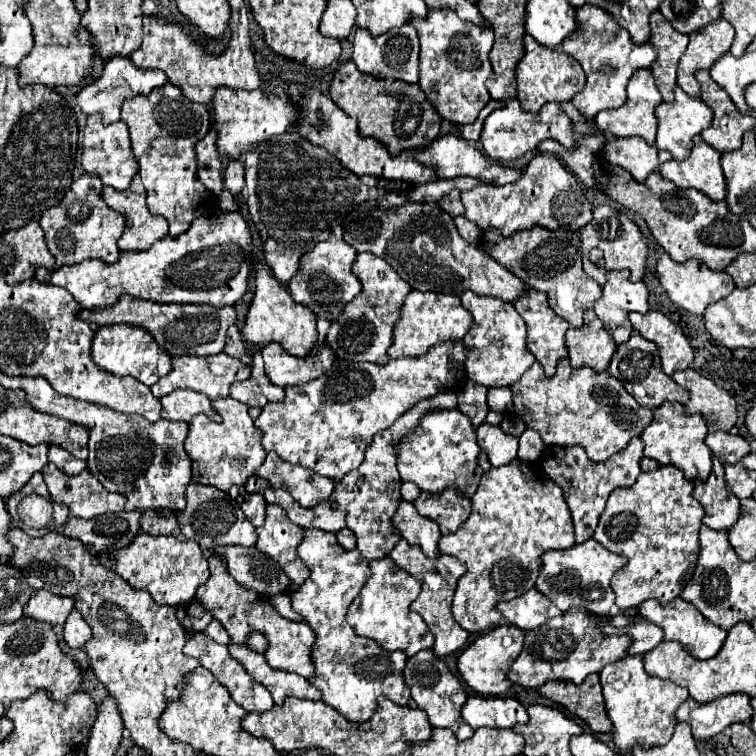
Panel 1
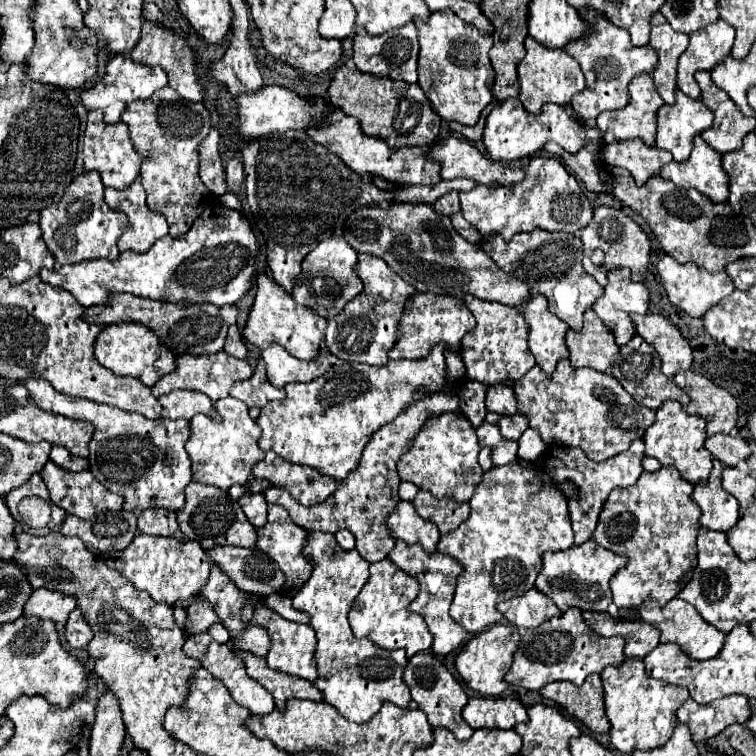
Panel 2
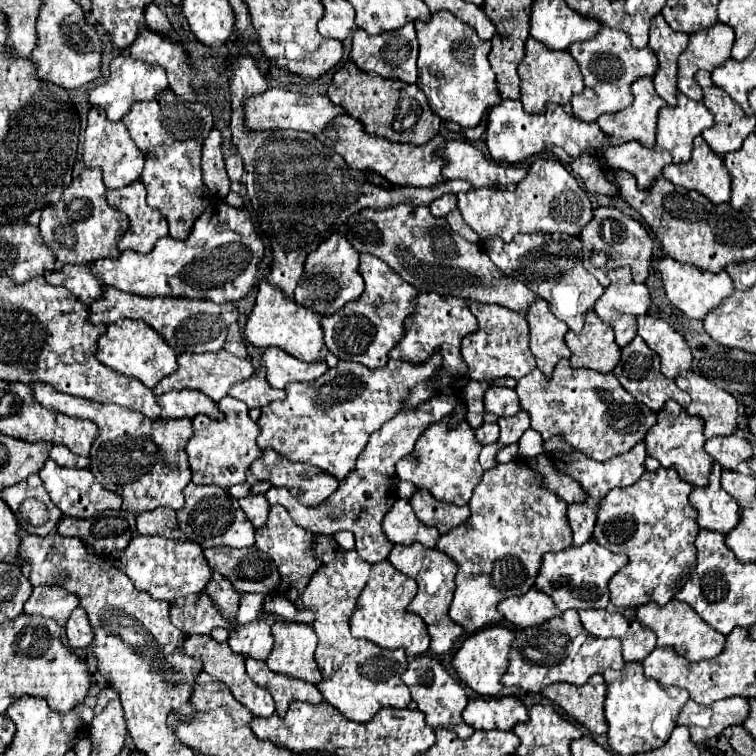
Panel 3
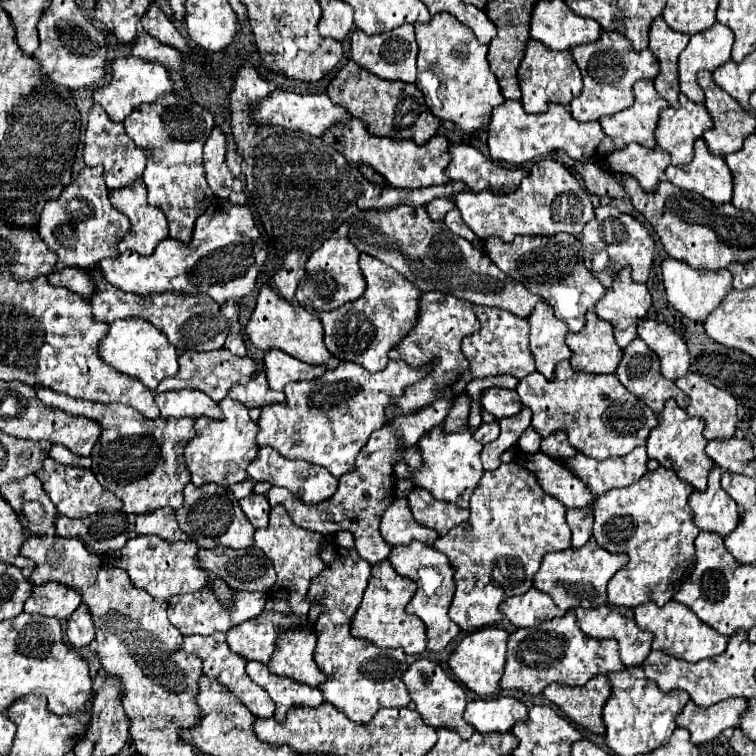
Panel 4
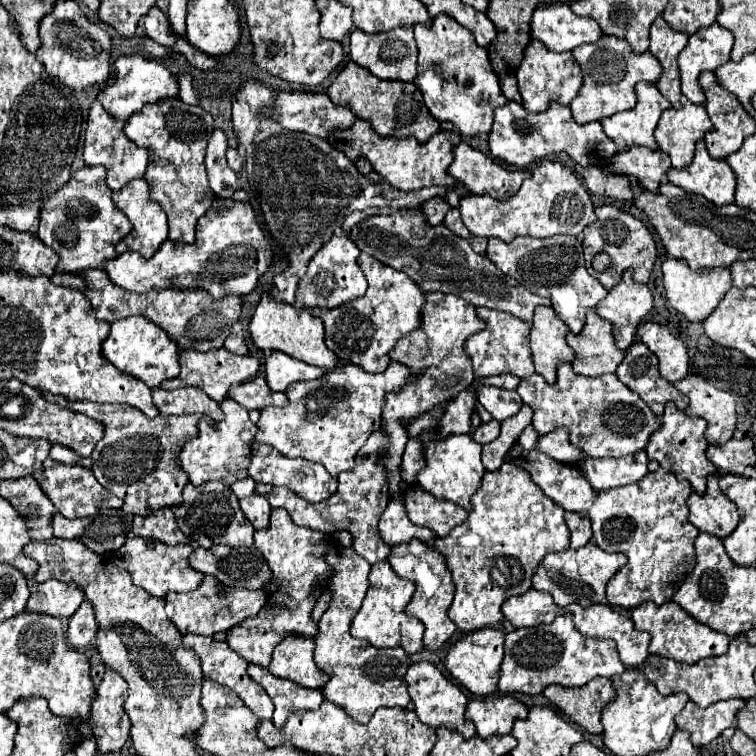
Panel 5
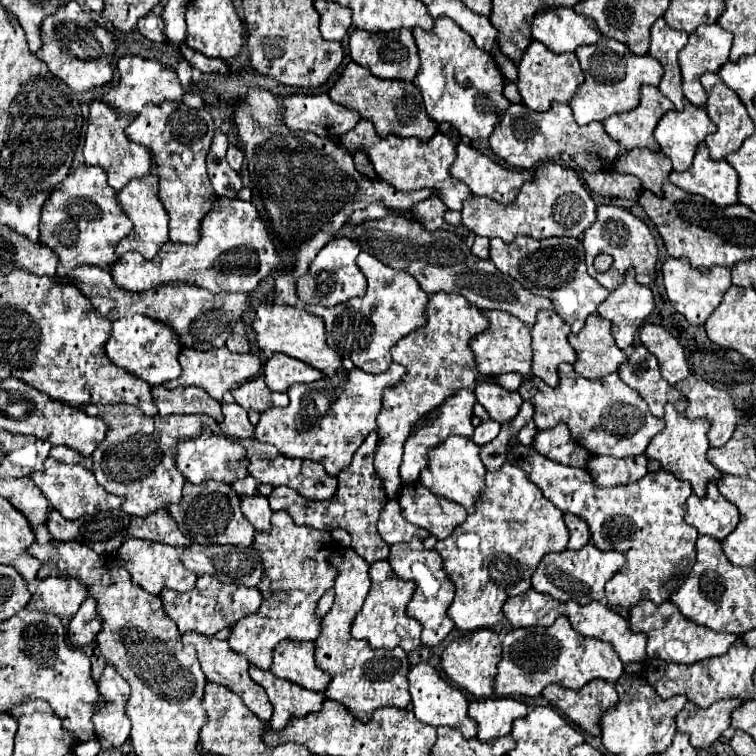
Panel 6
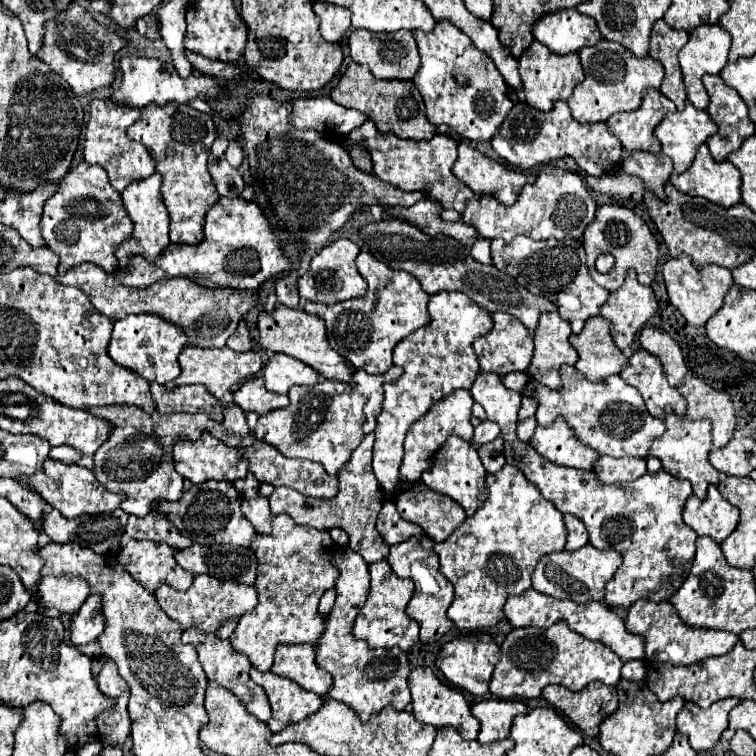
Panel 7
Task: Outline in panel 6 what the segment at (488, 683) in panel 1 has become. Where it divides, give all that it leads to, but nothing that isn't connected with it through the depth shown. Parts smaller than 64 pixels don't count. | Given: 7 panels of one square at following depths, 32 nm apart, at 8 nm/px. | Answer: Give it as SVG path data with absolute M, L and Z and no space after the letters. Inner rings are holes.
M478 630L478 632L472 632L464 638L458 638L454 642L450 642L442 656L440 656L440 668L446 672L446 676L456 682L460 688L468 690L470 694L474 696L492 696L492 680L494 680L494 674L496 674L496 664L500 662L500 638L496 632L492 630Z

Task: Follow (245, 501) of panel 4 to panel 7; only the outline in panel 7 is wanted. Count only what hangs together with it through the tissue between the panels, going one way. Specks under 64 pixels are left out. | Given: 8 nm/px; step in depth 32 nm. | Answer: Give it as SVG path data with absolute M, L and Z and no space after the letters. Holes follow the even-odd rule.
M256 496L256 498L246 498L242 502L242 512L244 516L252 522L252 526L256 528L256 532L260 534L270 534L272 532L272 512L268 506L268 498L266 496Z

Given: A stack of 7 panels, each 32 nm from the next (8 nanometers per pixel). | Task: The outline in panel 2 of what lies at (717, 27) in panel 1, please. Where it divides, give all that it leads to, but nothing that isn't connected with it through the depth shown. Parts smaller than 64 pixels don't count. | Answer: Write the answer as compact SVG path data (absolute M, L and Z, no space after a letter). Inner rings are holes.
M722 20L710 24L704 30L690 34L690 44L678 60L678 88L700 100L700 86L694 80L694 72L712 70L720 64L734 44L734 28L730 24L722 24Z

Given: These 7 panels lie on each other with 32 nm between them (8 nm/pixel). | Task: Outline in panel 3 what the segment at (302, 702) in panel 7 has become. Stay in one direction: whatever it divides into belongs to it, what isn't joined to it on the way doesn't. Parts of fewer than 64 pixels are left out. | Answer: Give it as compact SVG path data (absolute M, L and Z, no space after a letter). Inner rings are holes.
M246 658L246 672L258 686L266 688L272 694L272 698L276 702L276 714L278 716L286 714L290 702L298 702L298 700L308 702L308 704L320 704L322 702L322 694L316 686L312 686L304 680L280 676L280 674L268 670L266 662Z

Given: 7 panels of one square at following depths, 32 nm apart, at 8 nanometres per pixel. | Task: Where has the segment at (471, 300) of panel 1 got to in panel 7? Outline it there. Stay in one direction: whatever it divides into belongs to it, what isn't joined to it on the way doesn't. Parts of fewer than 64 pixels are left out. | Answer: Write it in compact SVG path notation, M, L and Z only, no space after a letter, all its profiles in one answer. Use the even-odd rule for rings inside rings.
M494 312L494 328L488 336L474 342L480 370L508 374L514 370L528 372L528 364L534 354L532 334L520 320L506 312Z

